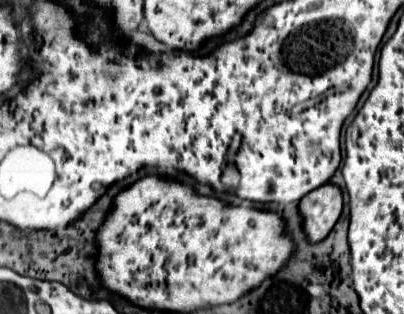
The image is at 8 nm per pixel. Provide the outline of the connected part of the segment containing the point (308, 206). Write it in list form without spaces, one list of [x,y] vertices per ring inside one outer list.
[[[323,184],[301,200],[299,214],[303,218],[303,232],[311,244],[327,238],[341,214],[341,208],[343,196],[335,184]]]

